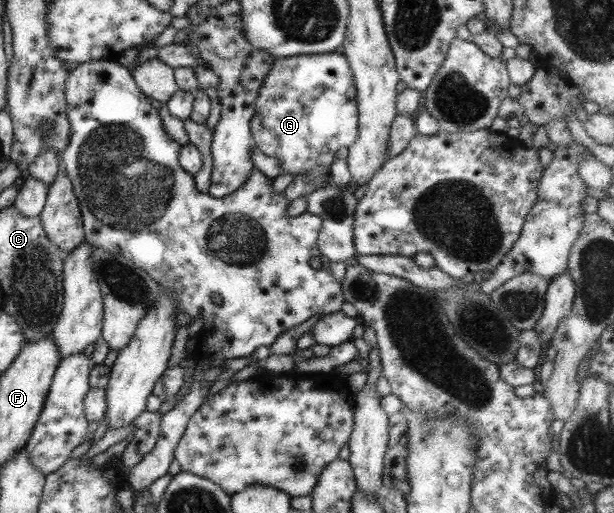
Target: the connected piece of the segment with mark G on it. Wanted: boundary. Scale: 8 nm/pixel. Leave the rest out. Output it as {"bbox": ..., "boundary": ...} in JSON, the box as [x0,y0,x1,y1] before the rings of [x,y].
{"bbox":[248,52,357,177],"boundary":[[[333,52],[275,58],[261,80],[248,125],[255,148],[279,162],[273,175],[295,177],[315,166],[327,169],[341,147],[357,140],[356,89],[345,56]]]}

